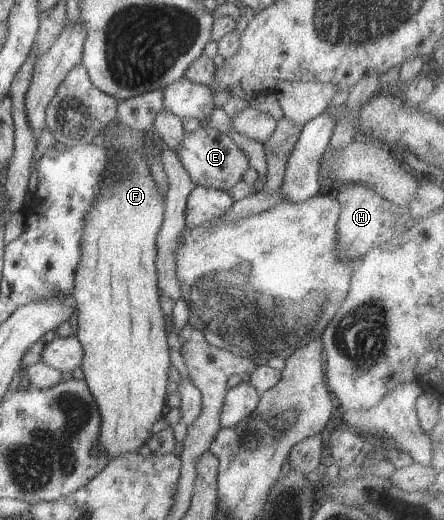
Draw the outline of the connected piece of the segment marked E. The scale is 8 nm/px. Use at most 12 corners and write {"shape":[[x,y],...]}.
{"shape":[[210,126],[175,149],[197,186],[228,190],[249,161]]}

